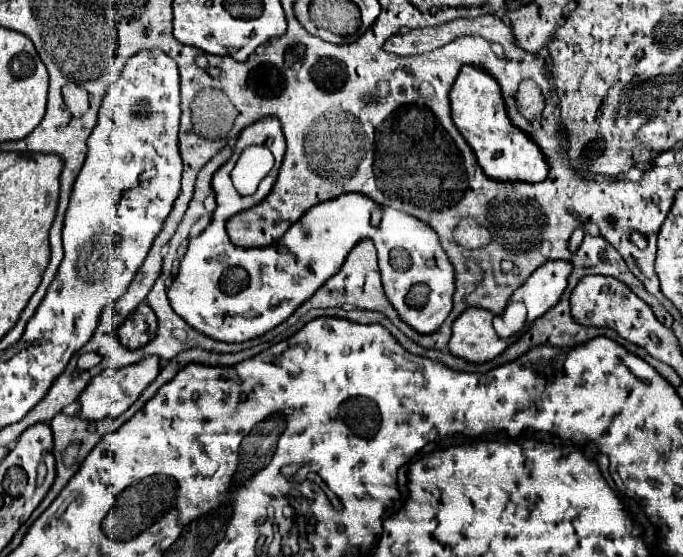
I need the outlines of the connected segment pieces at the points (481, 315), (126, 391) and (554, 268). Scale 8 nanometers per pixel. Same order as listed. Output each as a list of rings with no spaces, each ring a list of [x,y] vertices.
[[[468,308],[456,318],[448,342],[450,354],[464,358],[470,364],[484,364],[500,356],[508,348],[508,342],[496,336],[492,318],[494,314],[482,308]]]
[[[144,358],[142,362],[124,366],[114,370],[114,374],[98,374],[90,380],[90,384],[86,386],[86,390],[80,396],[80,416],[84,420],[102,420],[102,418],[118,418],[124,410],[128,410],[140,396],[140,392],[154,382],[156,374],[160,372],[160,358]]]
[[[564,260],[558,262],[546,262],[542,264],[514,294],[512,302],[522,302],[528,308],[528,322],[534,322],[546,310],[558,304],[566,280],[570,276],[570,264]]]

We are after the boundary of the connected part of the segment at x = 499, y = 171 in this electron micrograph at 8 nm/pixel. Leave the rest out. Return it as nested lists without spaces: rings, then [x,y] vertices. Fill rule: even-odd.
[[[466,66],[460,70],[452,90],[450,90],[450,104],[452,104],[452,120],[468,146],[474,150],[476,160],[488,178],[496,182],[542,182],[548,176],[548,162],[530,136],[516,128],[508,114],[502,100],[502,92],[498,82],[480,68]],[[496,152],[502,152],[500,158],[494,158]]]

